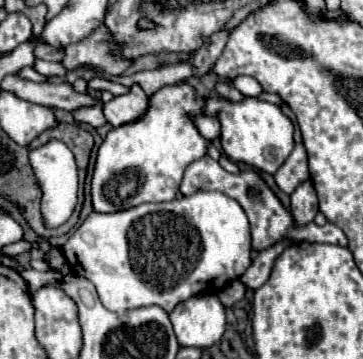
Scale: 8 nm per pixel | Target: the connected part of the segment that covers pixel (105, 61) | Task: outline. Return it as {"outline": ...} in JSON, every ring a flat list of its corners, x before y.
{"outline":[[101,26,87,40,67,46,63,64,67,68,77,68,77,66,89,66,91,64,95,68,101,68,107,74,117,76,127,68,129,62,111,54,111,36,109,36,107,28]]}

